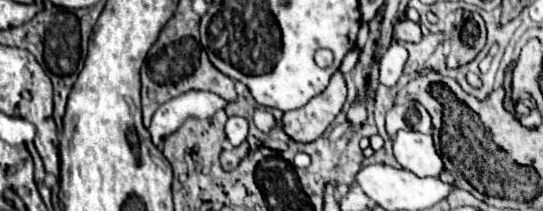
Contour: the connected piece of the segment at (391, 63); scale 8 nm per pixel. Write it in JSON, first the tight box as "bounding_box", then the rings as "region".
{"bounding_box":[378,44,408,86],"region":[[[392,44],[382,54],[378,64],[380,64],[380,74],[388,74],[388,86],[394,86],[398,82],[398,78],[402,76],[406,60],[408,60],[408,52],[400,44]]]}

